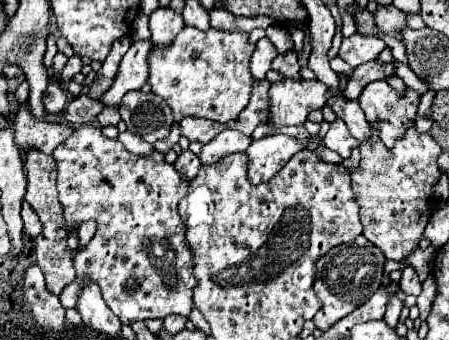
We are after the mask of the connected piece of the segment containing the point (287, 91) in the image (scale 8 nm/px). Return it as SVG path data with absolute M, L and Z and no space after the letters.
M284 78L270 86L270 112L276 128L286 124L304 124L308 112L324 108L330 88L318 80Z

